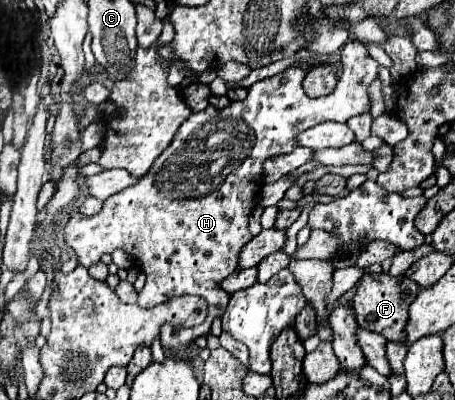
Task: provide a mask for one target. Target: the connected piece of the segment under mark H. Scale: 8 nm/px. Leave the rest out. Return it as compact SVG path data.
M350 40L342 48L342 76L332 94L328 94L326 98L308 98L302 88L305 75L306 71L300 66L290 66L288 70L272 78L256 82L248 90L246 100L232 102L224 110L208 106L202 112L190 114L188 120L184 120L178 132L174 134L172 144L166 148L164 154L160 154L160 158L156 158L156 162L144 178L140 178L134 186L128 186L122 192L110 196L96 216L74 214L64 228L64 242L76 252L78 262L84 264L84 268L100 262L102 254L112 254L116 248L122 248L128 254L128 258L148 278L146 286L138 292L140 308L154 308L184 294L200 296L208 302L208 316L204 324L194 328L182 328L172 324L162 326L160 338L164 354L168 356L184 350L198 336L206 336L210 332L212 320L224 314L228 294L220 290L218 282L236 270L238 254L244 248L244 244L252 238L248 230L248 216L258 204L258 192L262 186L262 162L266 158L274 158L294 150L296 134L304 132L306 128L312 128L320 122L346 122L348 118L366 112L370 108L368 84L372 84L372 80L378 78L378 62L368 56L368 50L362 42Z

